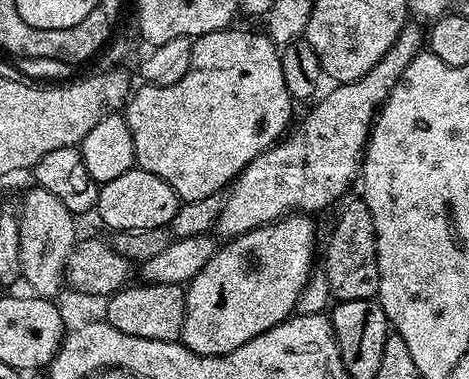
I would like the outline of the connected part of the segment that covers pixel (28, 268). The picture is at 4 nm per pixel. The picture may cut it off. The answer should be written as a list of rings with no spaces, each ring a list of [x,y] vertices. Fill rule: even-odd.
[[[36,186],[30,187],[31,190],[21,200],[21,208],[19,207],[19,250],[21,251],[21,275],[24,283],[29,283],[28,291],[38,298],[57,298],[63,289],[63,277],[65,274],[65,263],[69,260],[69,255],[78,243],[77,228],[73,225],[75,220],[74,213],[67,210],[67,206],[63,206],[63,202],[59,202],[59,198],[55,198],[55,194],[47,194],[47,190]]]

